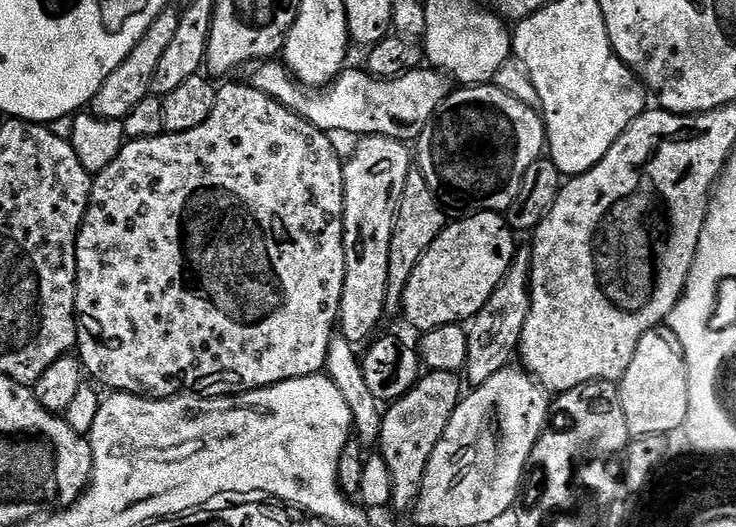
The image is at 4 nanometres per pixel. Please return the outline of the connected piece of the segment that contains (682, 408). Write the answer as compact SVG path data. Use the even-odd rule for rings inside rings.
M653 330L640 339L638 350L618 384L626 422L636 438L672 434L675 428L685 427L687 406L690 405L689 365L679 343L662 333Z

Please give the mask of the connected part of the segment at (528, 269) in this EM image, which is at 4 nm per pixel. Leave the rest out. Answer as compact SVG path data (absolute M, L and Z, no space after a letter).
M528 250L517 251L515 258L508 273L502 278L502 282L494 290L494 294L490 294L490 298L486 302L486 306L482 306L482 310L478 310L478 314L472 317L467 325L468 329L468 357L464 363L466 369L466 380L468 376L469 385L472 388L482 386L482 382L486 382L489 378L494 378L494 374L498 374L502 369L509 367L513 363L514 357L517 355L520 347L520 339L522 338L522 330L526 326L528 316L532 312L532 253Z

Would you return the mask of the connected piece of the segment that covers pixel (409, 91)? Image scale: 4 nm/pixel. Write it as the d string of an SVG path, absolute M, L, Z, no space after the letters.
M260 62L251 69L252 87L262 90L262 94L274 98L291 112L310 121L315 128L329 134L349 132L355 138L393 136L396 140L407 141L408 136L419 134L419 124L428 119L429 123L441 111L450 95L449 81L444 73L431 66L413 68L411 72L403 72L390 80L379 79L363 67L348 66L327 86L309 90L283 63L272 63L276 62Z

